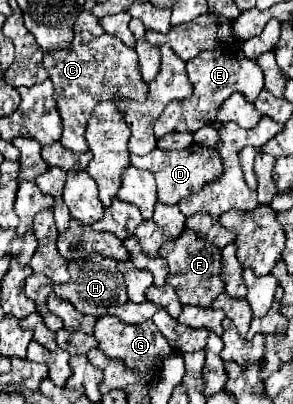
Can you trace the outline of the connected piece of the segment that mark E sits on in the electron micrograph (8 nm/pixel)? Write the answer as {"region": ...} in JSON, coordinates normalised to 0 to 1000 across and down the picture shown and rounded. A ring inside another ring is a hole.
{"region":[[[771,111],[771,116],[737,116],[717,126],[676,131],[662,146],[635,156],[642,191],[662,210],[662,230],[642,245],[621,250],[587,250],[546,295],[526,309],[526,334],[553,339],[587,324],[676,324],[696,309],[724,309],[744,285],[744,265],[778,245],[792,230],[826,230],[853,255],[874,250],[887,225],[901,220],[901,186],[894,171],[881,166],[874,151],[846,146],[812,111]]]}

